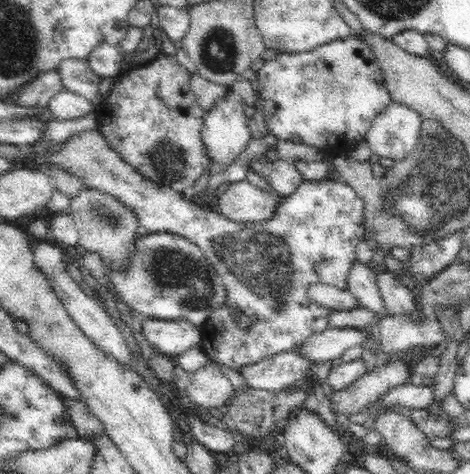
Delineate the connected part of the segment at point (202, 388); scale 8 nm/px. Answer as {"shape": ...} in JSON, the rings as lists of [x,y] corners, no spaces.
{"shape":[[[210,362],[192,372],[184,394],[194,405],[210,410],[222,407],[235,394],[235,389],[226,374]]]}

